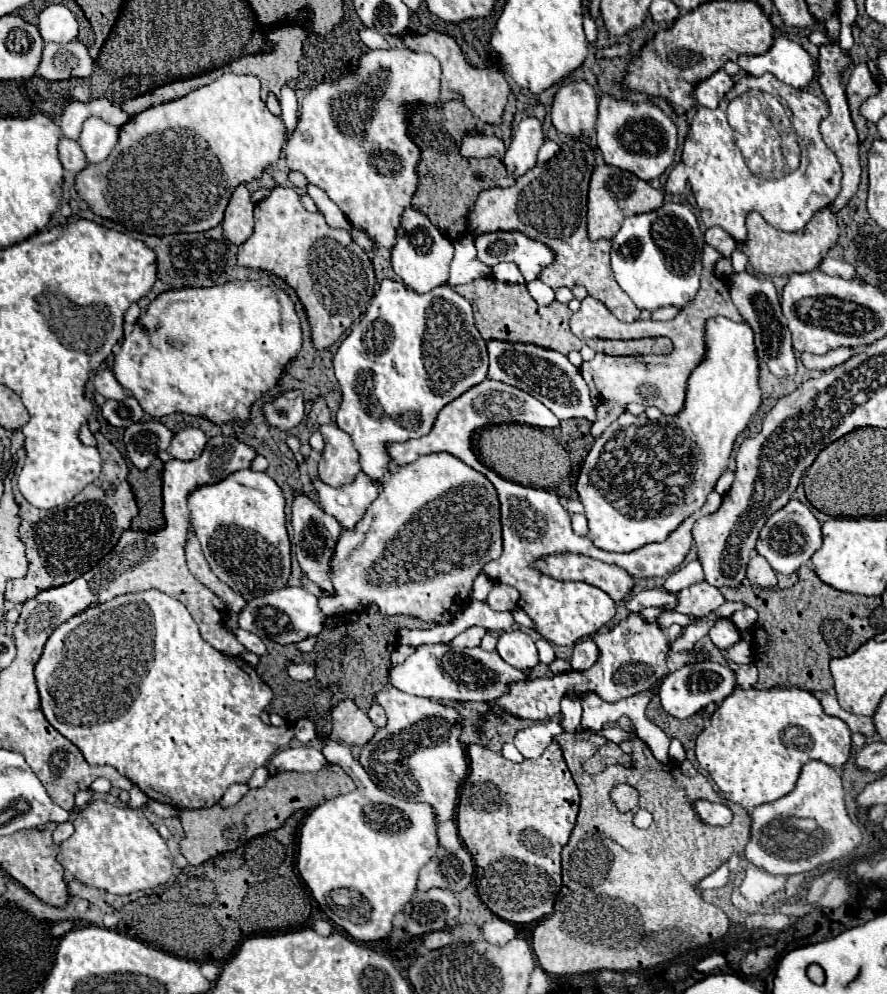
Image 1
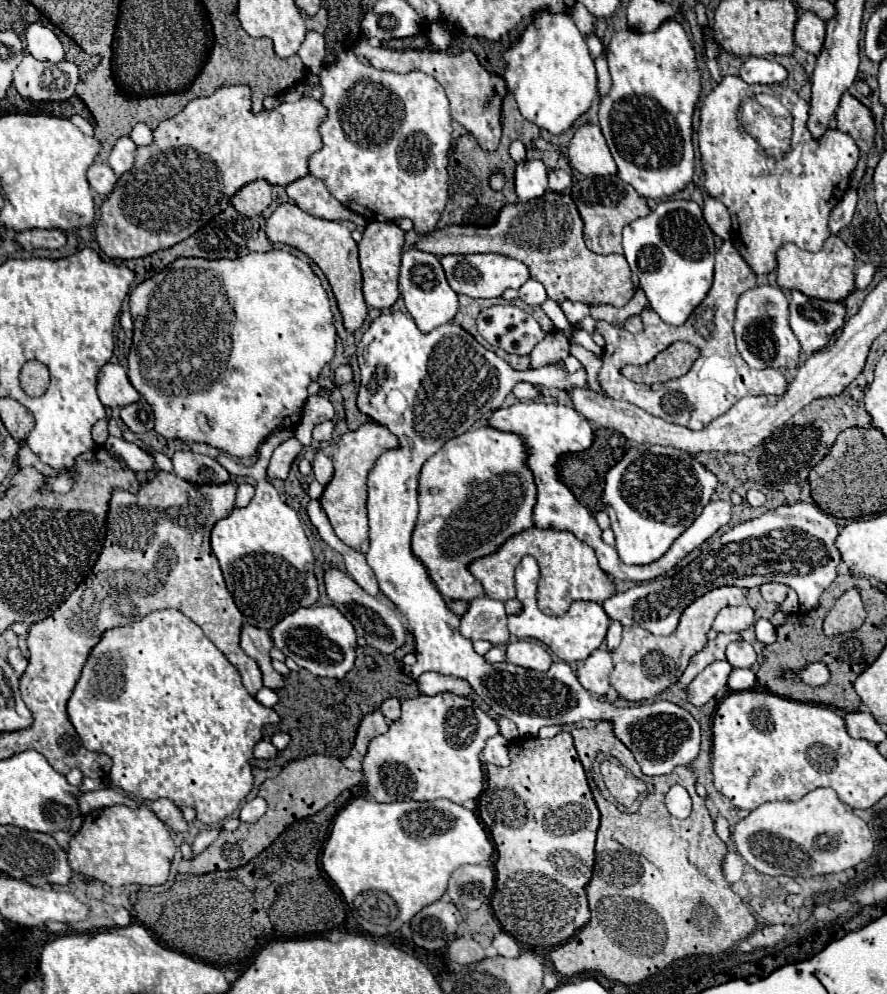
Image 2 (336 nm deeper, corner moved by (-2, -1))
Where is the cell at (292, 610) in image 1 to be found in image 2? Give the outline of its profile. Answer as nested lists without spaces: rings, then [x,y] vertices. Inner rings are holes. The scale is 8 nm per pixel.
[[[334,605],[300,607],[294,613],[286,615],[280,623],[276,623],[270,631],[270,637],[286,657],[318,677],[342,679],[354,667],[356,631]]]

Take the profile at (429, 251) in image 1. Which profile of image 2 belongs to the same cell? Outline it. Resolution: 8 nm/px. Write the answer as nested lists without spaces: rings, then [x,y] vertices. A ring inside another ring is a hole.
[[[408,249],[402,253],[402,269],[400,269],[400,293],[404,297],[406,309],[420,327],[420,331],[432,331],[438,325],[452,321],[458,307],[458,295],[448,285],[444,267],[440,265],[440,259],[432,253],[420,251],[420,249]]]

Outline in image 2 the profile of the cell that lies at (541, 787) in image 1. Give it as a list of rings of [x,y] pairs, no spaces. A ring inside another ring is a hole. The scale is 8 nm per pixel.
[[[568,731],[552,739],[518,739],[510,743],[512,765],[498,767],[486,763],[488,787],[478,797],[478,813],[496,845],[496,885],[492,893],[492,911],[502,929],[530,947],[554,947],[572,937],[590,919],[584,885],[592,875],[594,841],[600,813],[592,799],[582,763]]]

